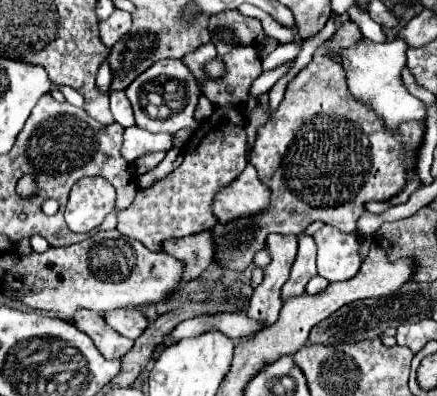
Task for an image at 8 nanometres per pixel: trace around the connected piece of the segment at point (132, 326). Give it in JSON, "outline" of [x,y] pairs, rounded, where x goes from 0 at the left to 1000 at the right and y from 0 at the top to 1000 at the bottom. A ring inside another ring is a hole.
{"outline":[[[295,778],[245,783],[236,788],[236,803],[259,833],[300,859],[309,859],[336,828],[336,803],[318,783],[295,783]]]}

